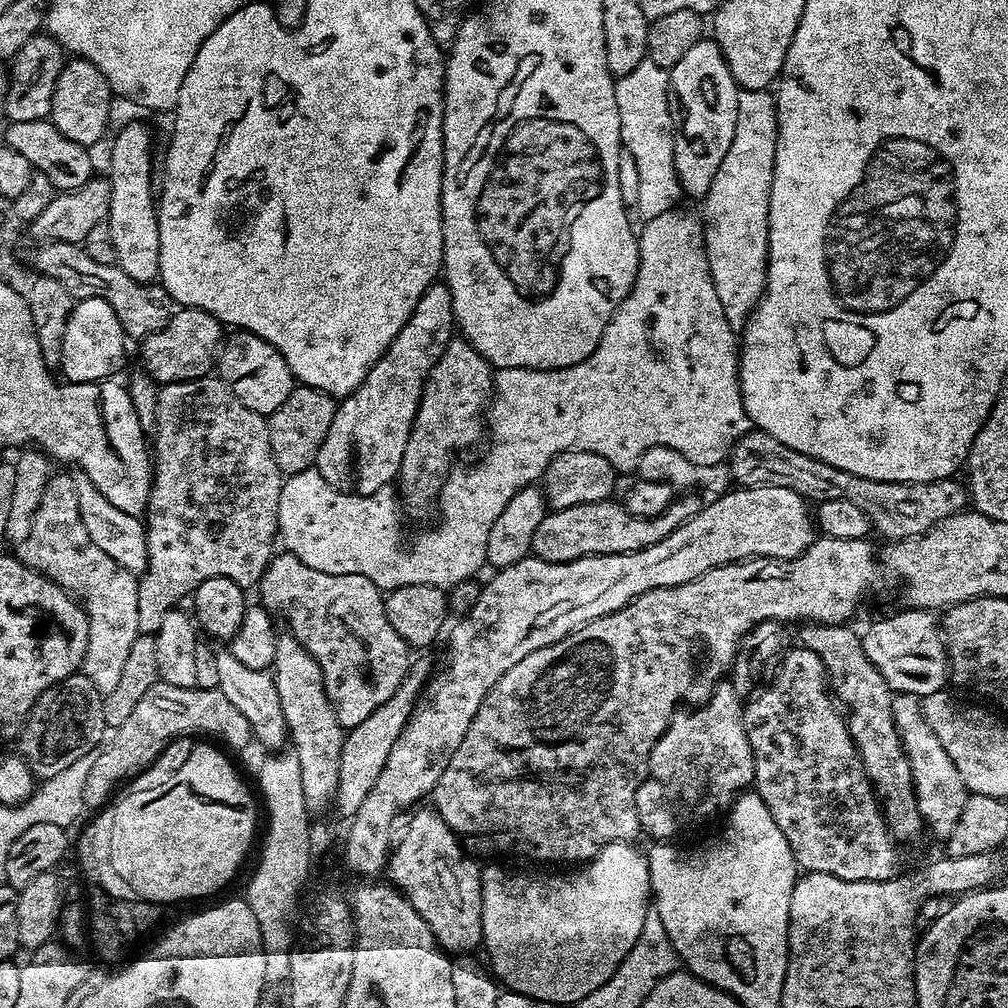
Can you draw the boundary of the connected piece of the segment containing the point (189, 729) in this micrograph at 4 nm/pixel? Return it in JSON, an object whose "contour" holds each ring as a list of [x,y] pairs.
{"contour":[[[158,682],[142,694],[137,708],[127,716],[126,722],[122,722],[122,726],[118,726],[96,752],[94,767],[90,769],[86,786],[82,789],[85,809],[107,805],[108,795],[123,780],[146,771],[163,754],[164,747],[179,736],[211,738],[221,745],[229,744],[224,745],[229,749],[244,748],[248,740],[250,744],[253,739],[246,718],[242,718],[242,712],[226,699],[226,694],[222,694],[219,688],[182,688]]]}

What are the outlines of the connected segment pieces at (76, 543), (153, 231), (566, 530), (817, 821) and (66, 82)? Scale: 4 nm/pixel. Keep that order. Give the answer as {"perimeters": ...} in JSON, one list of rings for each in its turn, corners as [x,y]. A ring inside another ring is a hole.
{"perimeters":[[[[53,475],[49,479],[44,487],[44,500],[30,522],[30,532],[18,545],[18,559],[45,580],[52,580],[69,596],[82,601],[88,616],[88,649],[82,665],[83,675],[102,694],[114,690],[126,657],[130,655],[130,646],[134,646],[134,638],[141,635],[138,580],[133,573],[118,566],[110,554],[102,554],[102,550],[90,542],[90,534],[86,534],[86,526],[82,526],[78,514],[76,481],[71,475]]],[[[128,124],[113,138],[112,149],[108,152],[108,173],[106,173],[106,179],[110,186],[110,204],[106,223],[110,230],[110,242],[114,242],[114,254],[116,255],[115,265],[122,270],[122,274],[130,274],[130,278],[134,278],[134,282],[140,282],[142,284],[153,283],[160,274],[160,239],[158,238],[158,222],[156,221],[158,204],[154,199],[154,184],[152,188],[152,136],[148,133],[146,125]]],[[[696,494],[677,495],[670,506],[666,506],[666,510],[654,518],[638,518],[627,512],[623,503],[616,501],[615,504],[612,498],[549,511],[534,532],[531,555],[551,564],[561,564],[583,556],[626,554],[654,546],[654,542],[662,542],[662,538],[674,534],[678,526],[700,512],[702,500],[692,495]]],[[[789,647],[785,651],[784,659],[780,662],[780,669],[777,670],[770,683],[761,687],[743,705],[746,738],[750,738],[750,750],[754,754],[754,791],[766,804],[766,810],[770,810],[770,818],[774,818],[774,822],[778,822],[778,830],[782,830],[782,834],[786,834],[786,842],[790,842],[790,850],[796,858],[796,863],[804,872],[834,874],[834,878],[843,880],[890,880],[897,875],[896,867],[900,864],[900,856],[896,853],[898,845],[892,839],[888,825],[884,823],[884,816],[879,810],[876,797],[872,794],[872,785],[869,784],[864,769],[860,767],[860,758],[856,755],[856,746],[852,742],[852,736],[848,733],[845,717],[841,715],[838,708],[838,713],[836,713],[835,707],[837,708],[837,705],[830,695],[830,685],[828,677],[824,674],[822,660],[809,648]]],[[[83,58],[69,59],[58,74],[52,98],[50,119],[52,125],[70,142],[93,146],[104,136],[108,128],[108,115],[112,112],[114,93],[106,82],[104,72],[96,64]]]]}

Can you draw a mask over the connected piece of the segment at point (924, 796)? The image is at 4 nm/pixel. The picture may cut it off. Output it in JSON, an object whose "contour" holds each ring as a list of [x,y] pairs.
{"contour":[[[897,695],[892,701],[892,723],[896,726],[898,743],[904,750],[908,761],[908,771],[912,774],[912,787],[916,794],[916,811],[920,819],[934,835],[947,838],[950,830],[954,830],[954,822],[958,822],[958,814],[962,814],[962,806],[966,789],[954,762],[938,738],[924,725],[924,716],[920,713],[917,697]]]}

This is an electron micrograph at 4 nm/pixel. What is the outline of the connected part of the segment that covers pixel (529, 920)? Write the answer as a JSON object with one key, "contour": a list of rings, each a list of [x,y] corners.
{"contour":[[[628,842],[606,846],[577,871],[581,872],[573,880],[554,881],[552,892],[544,892],[536,880],[527,880],[516,872],[499,868],[496,862],[489,863],[492,865],[481,871],[482,944],[485,949],[488,947],[495,979],[505,989],[545,1000],[554,1006],[576,1006],[586,994],[598,990],[598,986],[619,970],[634,942],[638,942],[638,934],[642,934],[642,922],[646,922],[652,892],[647,855],[632,847],[636,846]]]}

